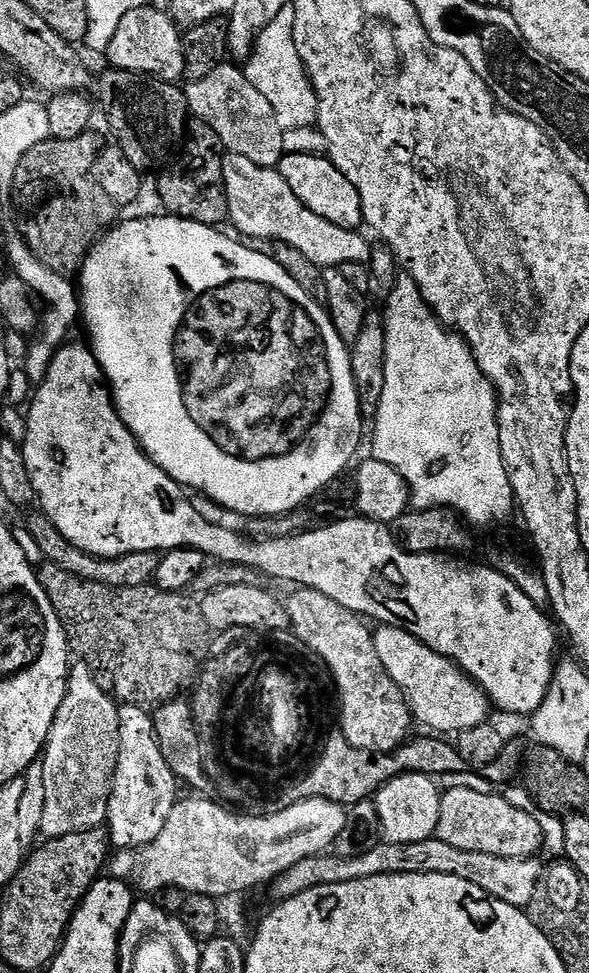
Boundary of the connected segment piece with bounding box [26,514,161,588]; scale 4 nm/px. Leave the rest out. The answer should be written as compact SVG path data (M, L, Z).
M37 514L37 516L30 517L29 520L26 520L26 527L30 530L30 534L34 534L34 542L38 542L38 547L42 549L45 561L56 563L62 570L69 571L70 574L74 574L86 582L96 582L101 586L122 588L152 584L156 579L158 562L161 558L159 552L135 552L134 554L126 554L107 560L101 556L86 554L82 550L78 550L78 546L69 542L60 533L58 526L54 526L54 522L50 522L50 518L46 515Z

